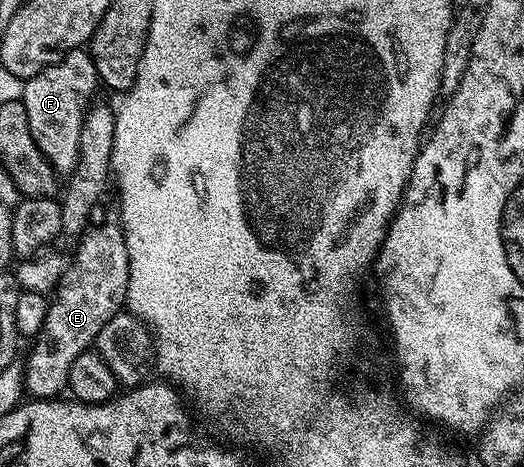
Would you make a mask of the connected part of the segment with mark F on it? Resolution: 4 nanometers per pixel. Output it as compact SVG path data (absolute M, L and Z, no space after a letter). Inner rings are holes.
M73 48L60 62L40 70L25 81L21 98L24 110L28 110L28 130L36 138L36 146L48 158L54 171L69 174L76 170L79 158L80 130L84 126L85 114L92 98L90 95L100 88L98 71L89 51Z

